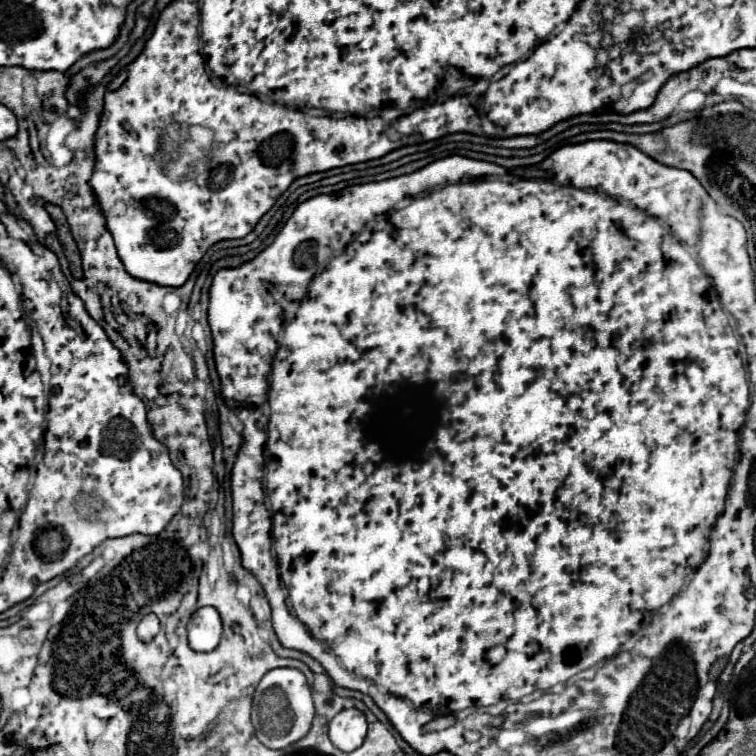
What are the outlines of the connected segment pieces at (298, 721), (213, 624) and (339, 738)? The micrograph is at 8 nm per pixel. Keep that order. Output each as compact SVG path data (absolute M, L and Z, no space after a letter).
M275 668L261 678L253 696L253 712L251 712L253 728L261 744L273 750L287 748L299 742L309 732L313 718L315 718L315 706L311 698L311 688L301 670Z
M211 606L199 608L187 624L187 634L189 634L189 646L195 652L211 652L213 648L217 648L221 640L219 612Z
M357 708L341 710L329 724L329 738L335 748L343 752L353 752L363 744L367 736L365 714Z

